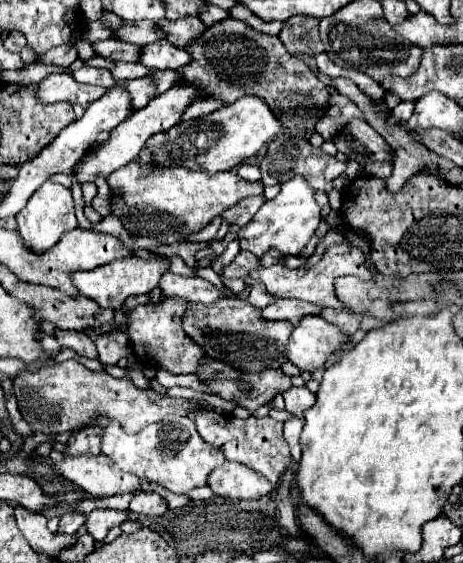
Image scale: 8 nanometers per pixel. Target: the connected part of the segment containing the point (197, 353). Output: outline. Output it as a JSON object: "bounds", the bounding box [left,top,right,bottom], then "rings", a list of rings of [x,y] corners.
{"bounds":[116,297,206,375],"rings":[[[166,297],[158,307],[134,307],[132,311],[116,311],[116,319],[122,321],[122,331],[130,337],[132,349],[136,357],[150,367],[170,371],[172,375],[182,373],[194,373],[198,371],[198,363],[202,357],[206,357],[206,351],[196,345],[182,329],[182,317],[188,309],[188,303],[178,297]]]}

